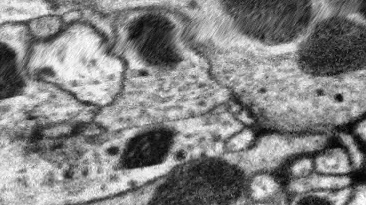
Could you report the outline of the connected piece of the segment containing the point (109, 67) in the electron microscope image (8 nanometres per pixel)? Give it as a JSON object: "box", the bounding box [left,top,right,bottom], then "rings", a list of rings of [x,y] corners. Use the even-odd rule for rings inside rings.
{"box":[28,21,126,107],"rings":[[[74,21],[51,39],[35,40],[28,59],[30,76],[57,84],[61,89],[74,94],[78,100],[100,107],[112,104],[122,92],[124,72],[126,64],[116,48],[111,49],[106,44],[106,38],[96,32],[96,28],[89,22]]]}

